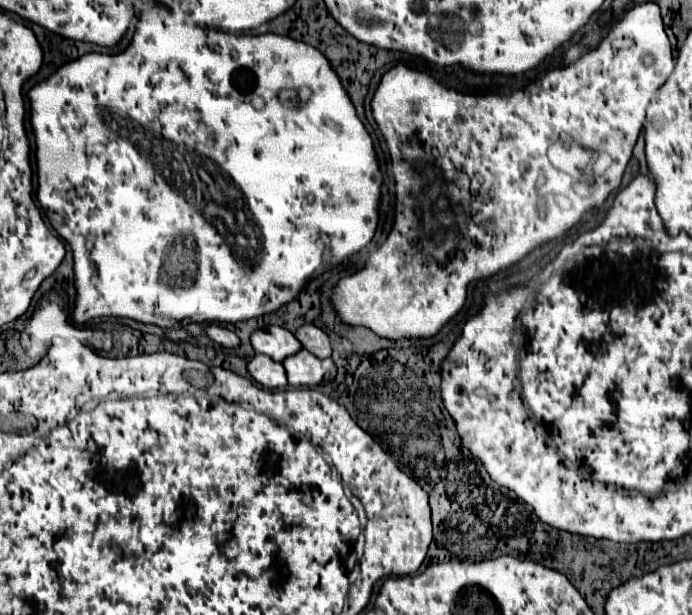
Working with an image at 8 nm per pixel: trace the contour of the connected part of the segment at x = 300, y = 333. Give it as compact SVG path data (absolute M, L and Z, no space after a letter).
M306 324L306 326L300 326L294 336L300 340L302 348L306 348L308 352L312 352L314 356L318 358L330 358L332 354L332 346L330 346L330 340L328 336L316 328L314 324Z

